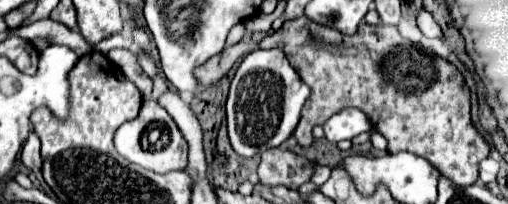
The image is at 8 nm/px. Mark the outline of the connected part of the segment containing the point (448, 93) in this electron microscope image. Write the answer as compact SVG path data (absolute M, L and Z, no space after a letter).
M298 17L294 21L286 21L278 31L272 35L266 35L262 43L252 43L250 41L240 41L232 47L226 47L222 53L210 57L204 65L194 69L194 77L200 87L218 83L240 59L242 55L250 53L252 49L280 49L286 53L290 59L290 65L298 71L302 81L310 87L310 97L302 107L302 119L294 131L294 137L300 145L308 147L312 143L312 127L322 125L328 117L334 113L346 109L346 107L356 107L366 117L370 119L372 127L382 133L388 139L388 153L400 153L400 151L410 151L414 155L426 157L436 169L450 179L456 187L468 187L478 179L478 163L490 155L490 145L486 139L478 133L478 129L472 125L470 119L470 89L462 77L462 73L446 59L424 51L420 45L404 39L396 27L390 25L378 25L370 27L366 23L360 23L358 33L354 37L344 35L336 29L314 25L308 17Z

